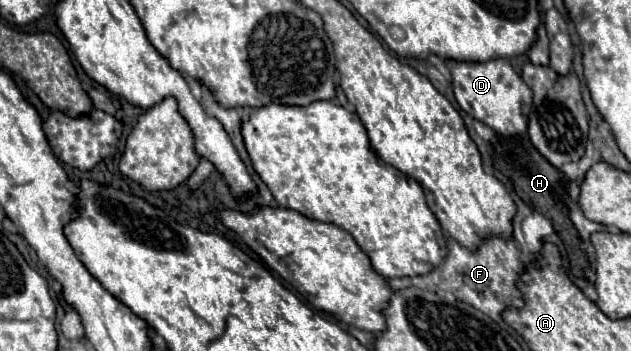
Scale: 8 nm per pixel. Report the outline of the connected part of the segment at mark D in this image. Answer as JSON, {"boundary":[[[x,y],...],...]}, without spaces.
{"boundary":[[[502,58],[488,60],[488,62],[452,62],[448,60],[446,66],[450,68],[452,78],[454,78],[456,102],[468,116],[490,126],[500,136],[526,134],[532,92],[506,60]]]}

